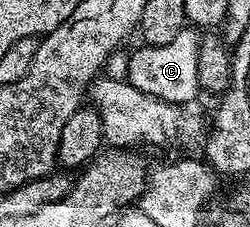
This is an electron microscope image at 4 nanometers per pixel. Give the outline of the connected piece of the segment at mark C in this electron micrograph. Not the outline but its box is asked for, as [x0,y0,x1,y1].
[125,28,200,106]

